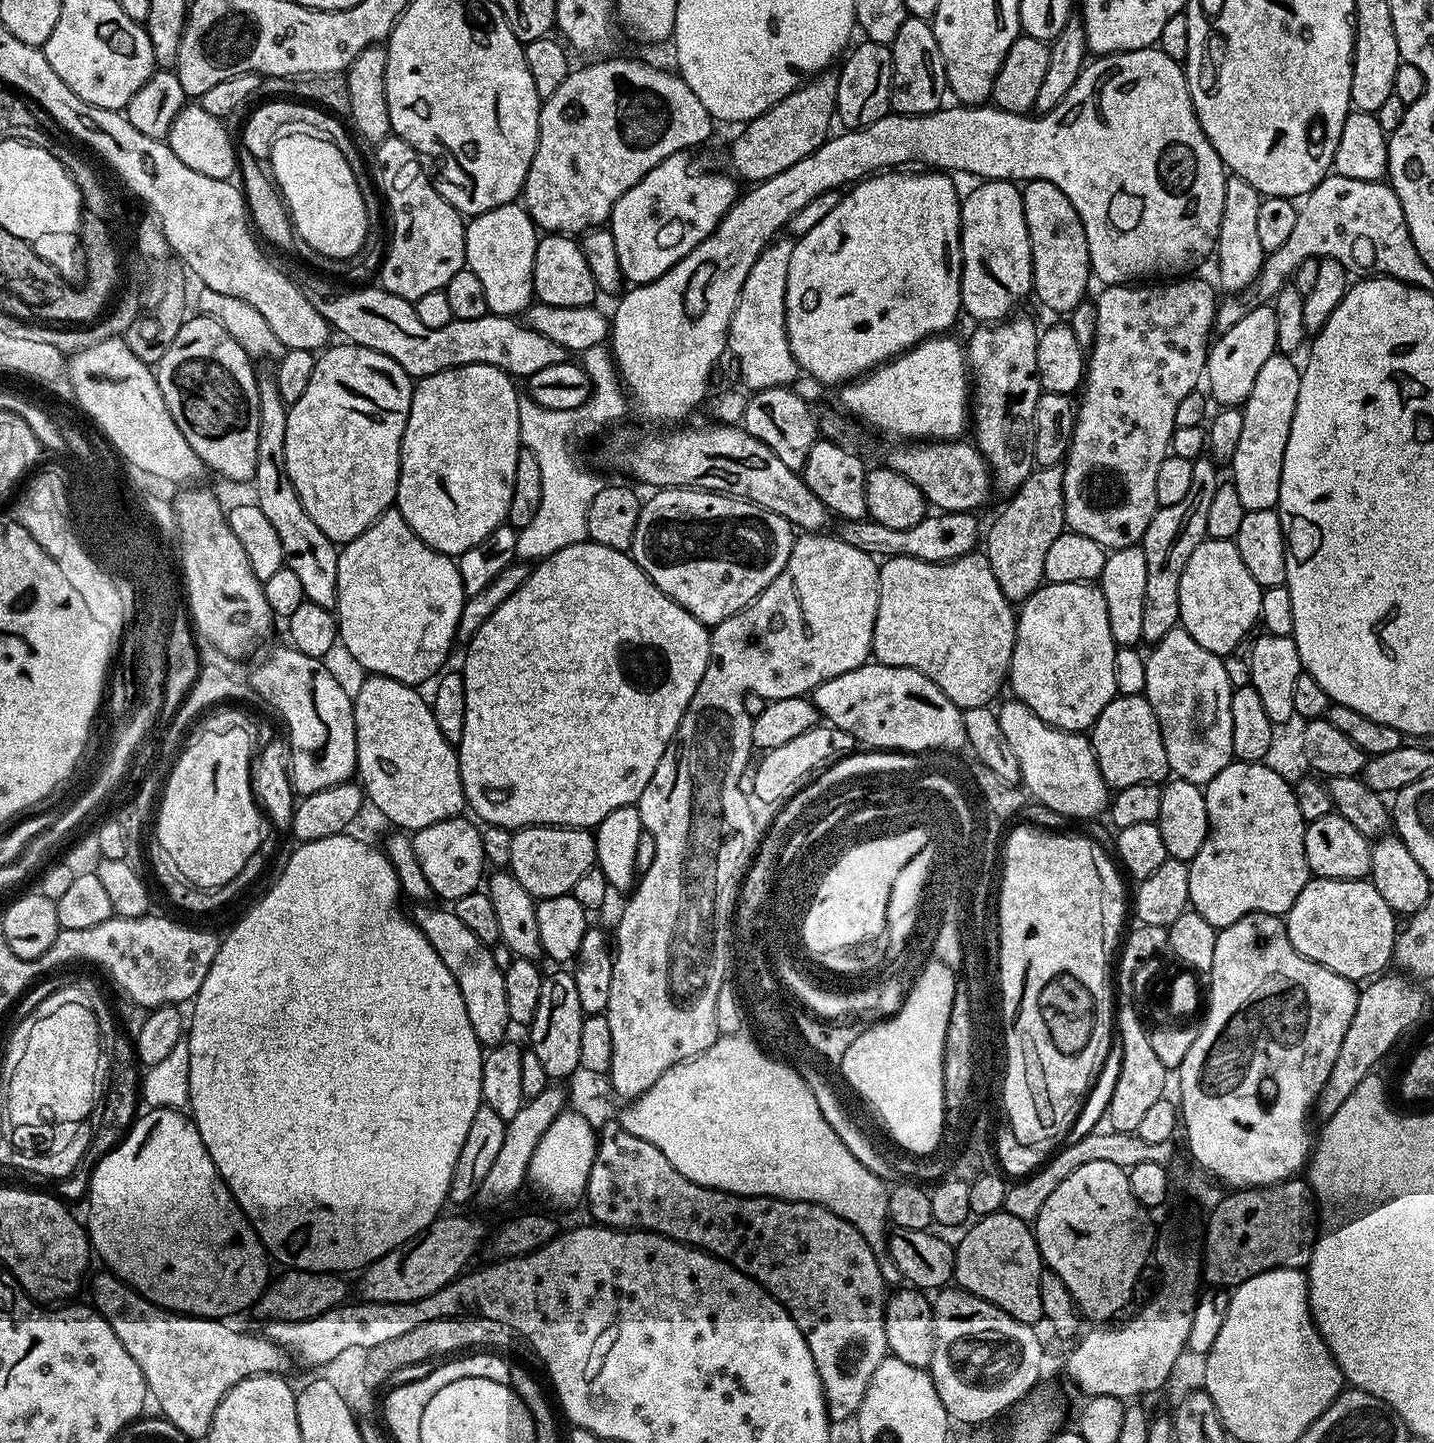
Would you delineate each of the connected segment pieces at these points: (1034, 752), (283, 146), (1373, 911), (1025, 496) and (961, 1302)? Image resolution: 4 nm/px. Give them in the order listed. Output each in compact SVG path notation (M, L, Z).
M1008 698L996 712L1002 735L1010 742L1018 758L1020 778L1027 795L1037 804L1045 804L1073 821L1093 818L1105 811L1110 804L1110 789L1098 770L1091 739L1079 732L1063 732L1051 728L1034 710L1027 708L1021 700Z
M307 138L285 140L277 145L277 160L270 167L270 175L288 205L294 232L317 257L349 260L357 256L366 242L368 215L366 202L358 190L358 182L342 170L339 154Z
M1312 878L1308 885L1294 898L1294 906L1286 913L1288 937L1307 960L1318 962L1334 974L1353 982L1364 982L1369 978L1375 978L1385 971L1387 964L1393 963L1392 951L1396 945L1398 935L1397 913L1386 906L1386 898L1378 894L1378 890L1372 885L1371 879L1362 880L1331 880L1330 878Z
M1063 463L1036 468L1007 500L1008 505L997 514L996 521L989 528L987 525L986 555L990 570L994 570L994 578L998 578L998 586L1002 586L1002 594L1006 594L1010 601L1023 602L1045 583L1046 553L1054 538L1066 530Z
M963 1290L948 1291L941 1291L937 1295L941 1296L934 1300L936 1341L930 1375L938 1390L938 1398L942 1398L942 1406L955 1423L957 1420L964 1424L960 1426L984 1426L992 1422L988 1420L994 1419L999 1412L1007 1413L1019 1404L1041 1383L1040 1367L1044 1364L1044 1348L1036 1337L1037 1329L1033 1325L1018 1322L998 1306L974 1294Z

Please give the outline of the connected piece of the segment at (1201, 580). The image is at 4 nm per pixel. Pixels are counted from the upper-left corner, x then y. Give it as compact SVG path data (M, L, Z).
M1206 538L1190 554L1186 570L1182 570L1182 582L1178 586L1180 624L1206 650L1218 657L1225 657L1240 644L1245 643L1248 631L1257 627L1260 619L1260 593L1258 582L1246 570L1242 554L1238 554L1231 540Z

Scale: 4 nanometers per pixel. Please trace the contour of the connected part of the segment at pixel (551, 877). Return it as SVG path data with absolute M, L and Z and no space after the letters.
M521 828L513 831L510 842L510 862L507 867L512 876L522 882L522 886L534 898L545 900L555 896L566 896L571 893L574 882L578 882L581 874L586 874L596 864L596 837L586 828Z

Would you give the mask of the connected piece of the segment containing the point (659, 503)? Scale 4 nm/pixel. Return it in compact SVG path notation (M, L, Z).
M662 488L653 491L651 495L649 500L645 499L640 505L638 526L634 530L634 542L630 549L632 561L655 582L658 590L665 592L674 602L678 602L678 606L682 606L704 625L715 626L726 618L730 618L735 612L742 611L750 601L756 599L758 594L762 594L762 590L766 590L766 586L770 586L770 582L774 582L774 578L778 578L778 574L782 574L790 558L794 539L794 529L790 522L786 522L786 518L774 514L769 508L761 508L759 504L754 504L751 500L725 496L723 492L705 492L702 488Z

